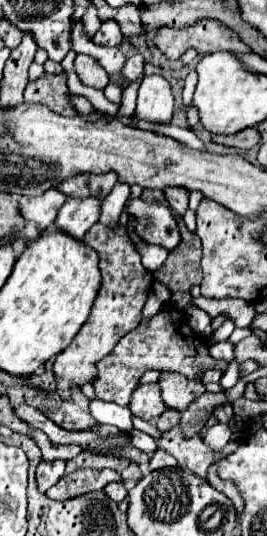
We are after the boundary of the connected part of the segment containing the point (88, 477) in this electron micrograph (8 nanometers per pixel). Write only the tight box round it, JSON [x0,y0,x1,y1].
[45,468,121,500]

